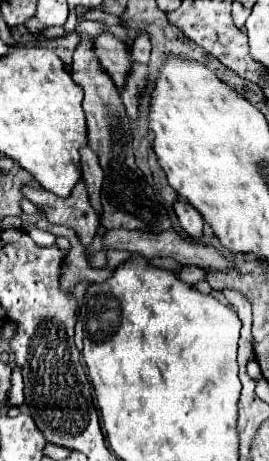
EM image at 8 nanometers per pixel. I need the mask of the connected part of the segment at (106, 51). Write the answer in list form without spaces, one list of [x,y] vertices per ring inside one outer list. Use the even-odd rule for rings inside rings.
[[[106,26],[106,30],[94,38],[94,54],[100,60],[100,64],[104,66],[104,70],[110,74],[114,84],[118,88],[122,88],[128,68],[132,68],[132,58],[130,58],[128,46],[122,40],[118,40],[116,36],[112,36],[112,32]]]

